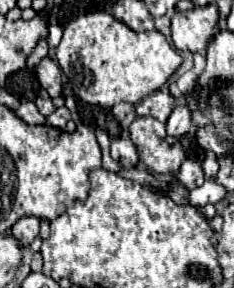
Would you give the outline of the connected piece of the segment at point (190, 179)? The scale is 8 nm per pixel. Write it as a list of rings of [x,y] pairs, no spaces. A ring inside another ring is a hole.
[[[186,159],[178,171],[178,181],[186,187],[186,189],[194,189],[200,187],[204,183],[204,175],[202,175],[202,165],[198,161],[190,161]]]

